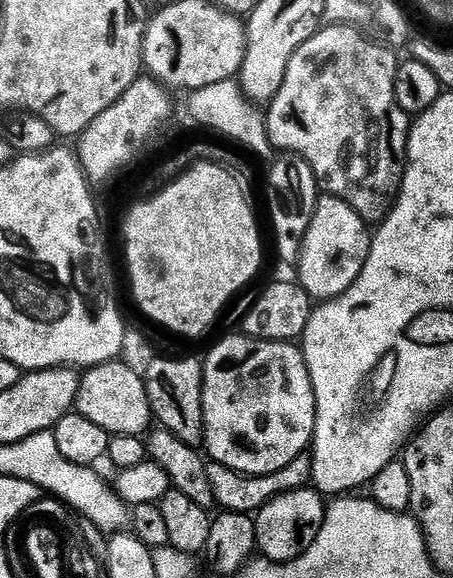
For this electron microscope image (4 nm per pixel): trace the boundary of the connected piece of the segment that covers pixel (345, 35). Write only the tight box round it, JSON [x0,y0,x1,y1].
[267,23,411,226]

